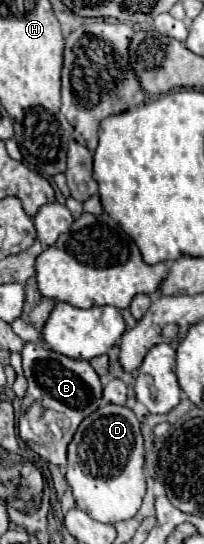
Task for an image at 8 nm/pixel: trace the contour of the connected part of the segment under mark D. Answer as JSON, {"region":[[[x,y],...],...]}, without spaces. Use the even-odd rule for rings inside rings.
{"region":[[[117,404],[99,406],[79,424],[67,448],[67,482],[77,508],[105,524],[133,518],[145,496],[143,456],[141,424],[135,412]]]}

